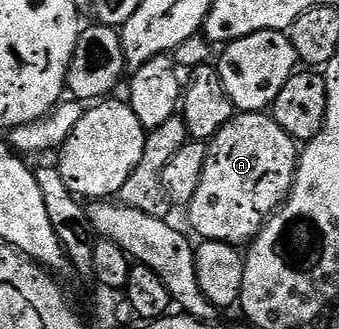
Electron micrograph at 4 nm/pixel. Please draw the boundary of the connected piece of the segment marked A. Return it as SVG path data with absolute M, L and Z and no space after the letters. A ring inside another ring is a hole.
M236 112L235 116L229 119L229 123L225 123L225 127L221 127L221 131L217 131L217 135L211 138L207 146L205 171L201 171L201 184L197 186L197 195L193 195L191 204L185 209L188 219L191 220L190 232L203 241L224 241L234 247L241 246L242 241L254 241L267 218L291 194L296 164L297 143L276 123L274 116L266 112Z

